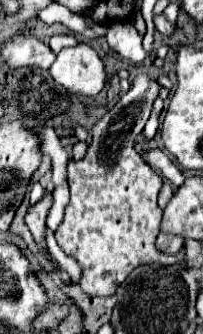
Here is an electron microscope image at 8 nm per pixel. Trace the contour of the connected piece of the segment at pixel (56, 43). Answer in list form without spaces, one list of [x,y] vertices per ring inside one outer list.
[[[68,34],[68,36],[52,36],[50,38],[50,48],[52,48],[52,52],[54,54],[58,54],[62,48],[66,48],[66,46],[76,46],[78,44],[78,40],[72,36],[72,34]]]

